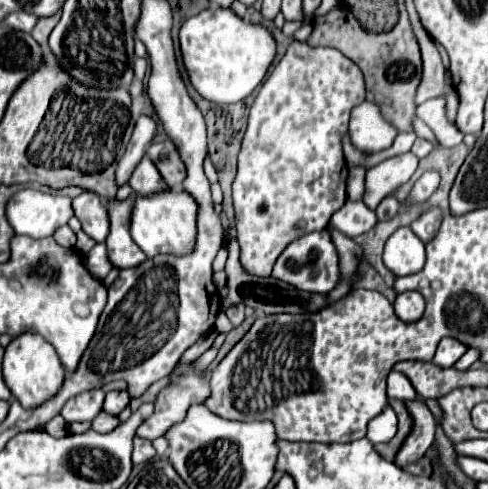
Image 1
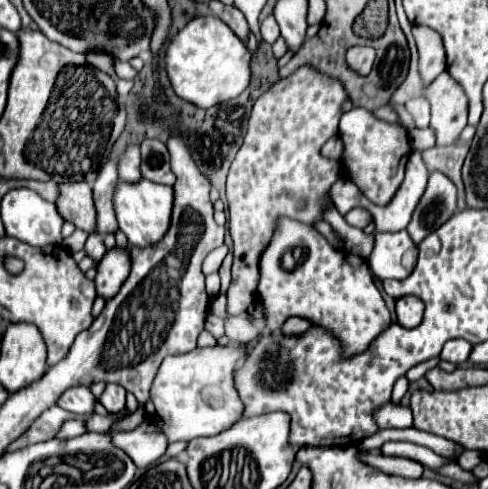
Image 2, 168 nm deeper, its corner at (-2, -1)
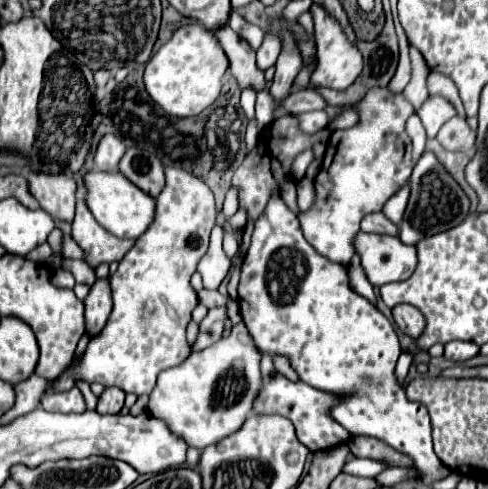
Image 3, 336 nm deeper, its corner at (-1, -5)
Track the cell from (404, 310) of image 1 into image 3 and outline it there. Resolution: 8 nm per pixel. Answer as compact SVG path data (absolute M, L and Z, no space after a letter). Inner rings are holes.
M397 304L393 308L393 320L399 326L399 330L403 330L411 338L419 338L425 328L425 316L419 308L411 304Z

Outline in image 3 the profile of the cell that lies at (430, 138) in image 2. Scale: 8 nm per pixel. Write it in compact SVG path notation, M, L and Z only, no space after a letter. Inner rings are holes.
M429 96L429 100L419 108L419 118L427 130L427 138L435 138L439 128L455 116L453 104L449 104L445 98L439 96Z

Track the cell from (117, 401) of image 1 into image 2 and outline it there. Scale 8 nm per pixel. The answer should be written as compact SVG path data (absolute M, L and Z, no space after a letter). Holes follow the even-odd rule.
M106 384L106 390L100 396L100 402L108 412L118 412L126 406L126 390L118 384Z

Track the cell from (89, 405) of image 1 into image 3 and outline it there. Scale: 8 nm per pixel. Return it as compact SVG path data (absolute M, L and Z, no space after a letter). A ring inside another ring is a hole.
M71 388L69 392L59 392L57 396L45 396L45 400L41 400L41 406L49 412L85 412L85 400L79 388Z

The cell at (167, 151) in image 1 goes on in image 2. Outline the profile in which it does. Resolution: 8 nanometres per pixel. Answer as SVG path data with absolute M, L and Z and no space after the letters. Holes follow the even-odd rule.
M144 140L140 144L140 152L142 152L142 164L140 164L142 178L172 186L176 178L170 172L170 158L166 144L162 144L160 140Z

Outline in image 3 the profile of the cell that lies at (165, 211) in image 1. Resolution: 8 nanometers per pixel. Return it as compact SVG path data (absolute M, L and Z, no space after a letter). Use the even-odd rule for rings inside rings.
M93 170L85 176L87 184L87 204L97 222L107 228L117 238L137 240L143 236L155 218L155 198L147 196L141 188L137 188L129 178L121 172L99 172Z

